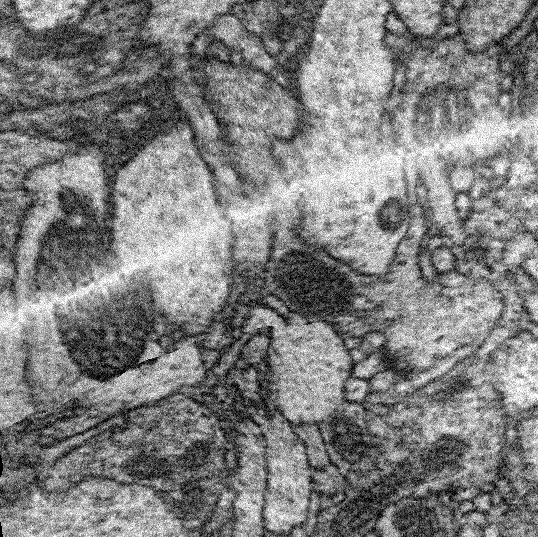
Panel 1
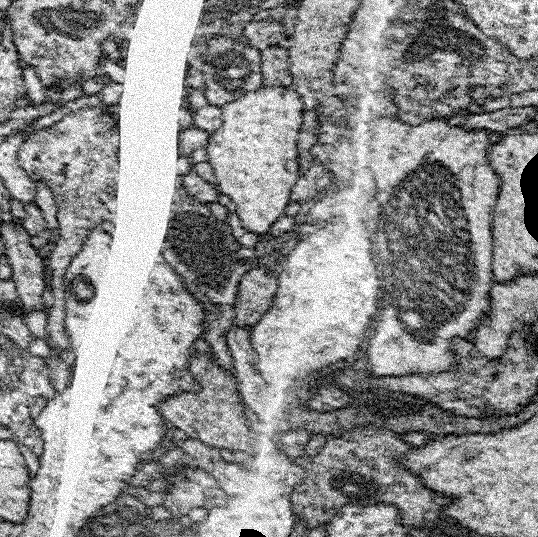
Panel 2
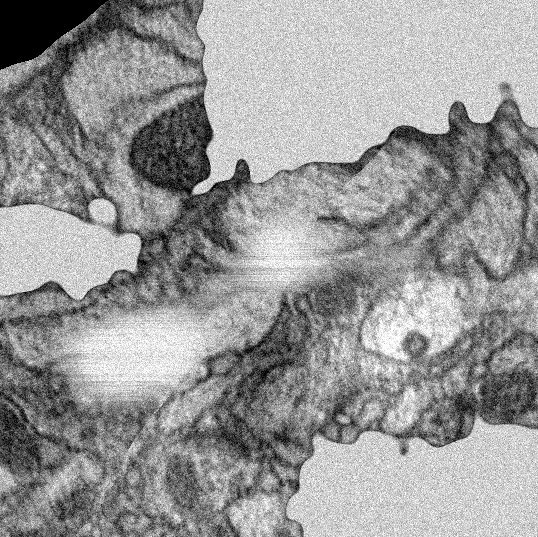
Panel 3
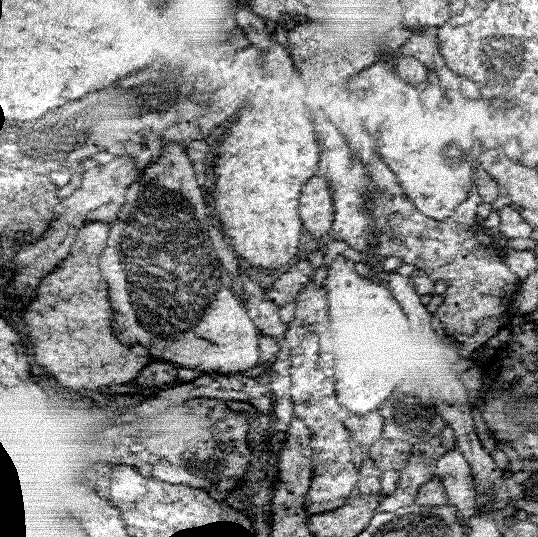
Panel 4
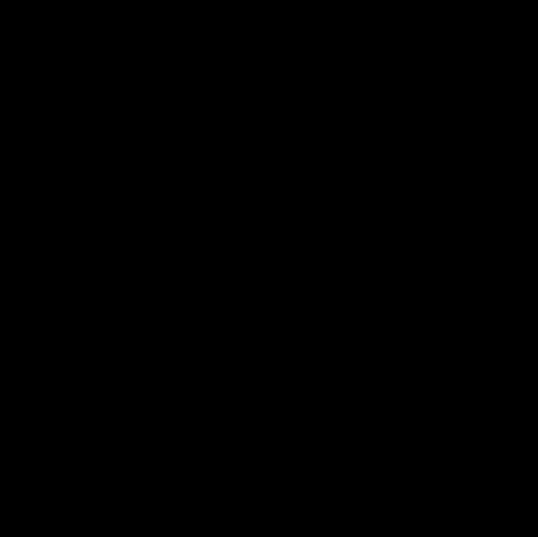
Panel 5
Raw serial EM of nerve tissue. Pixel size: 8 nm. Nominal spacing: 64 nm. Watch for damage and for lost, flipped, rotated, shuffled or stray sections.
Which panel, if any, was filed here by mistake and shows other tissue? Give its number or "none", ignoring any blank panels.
none

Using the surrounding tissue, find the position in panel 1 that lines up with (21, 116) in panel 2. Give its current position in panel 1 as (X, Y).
(501, 342)

